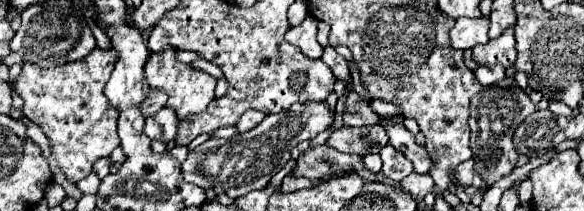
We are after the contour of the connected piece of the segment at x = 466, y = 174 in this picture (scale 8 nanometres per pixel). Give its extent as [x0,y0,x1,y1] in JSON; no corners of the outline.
[456,160,480,186]

